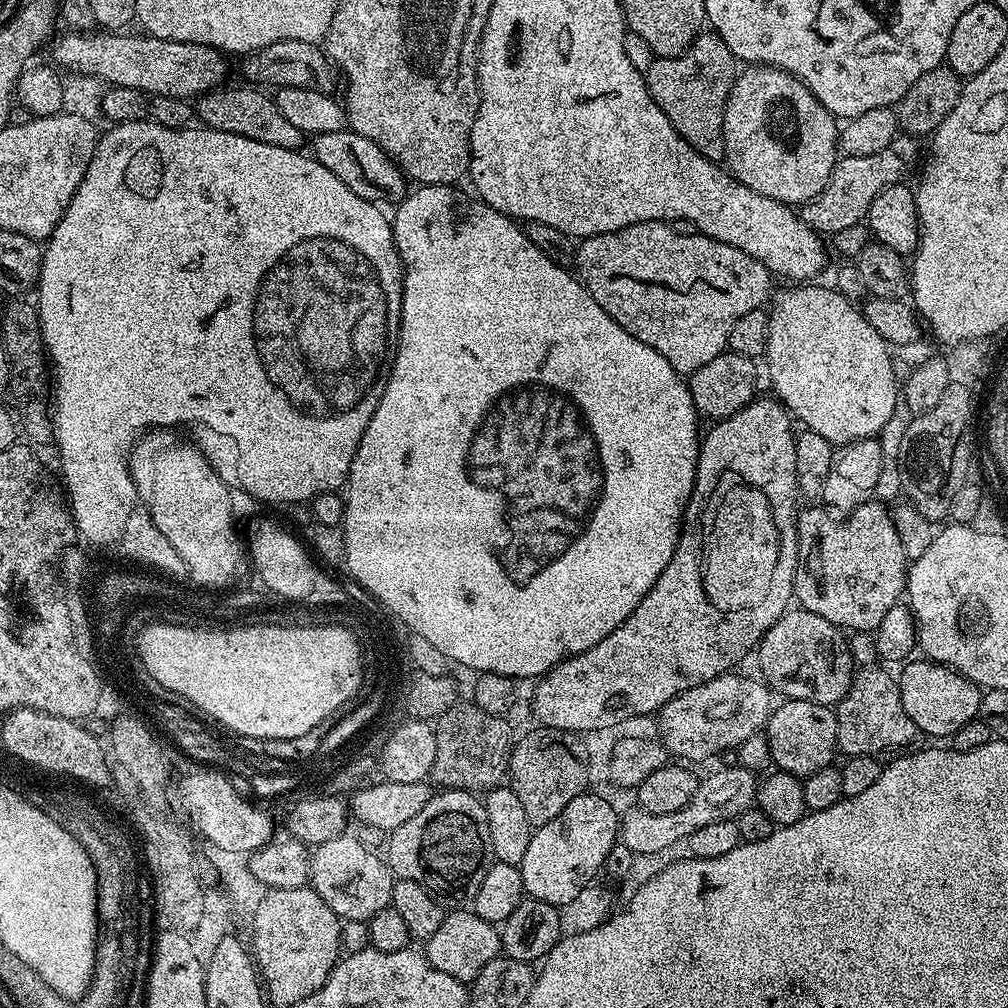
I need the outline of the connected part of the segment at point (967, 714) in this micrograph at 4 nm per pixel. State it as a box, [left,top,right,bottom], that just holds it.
[898,658,982,738]

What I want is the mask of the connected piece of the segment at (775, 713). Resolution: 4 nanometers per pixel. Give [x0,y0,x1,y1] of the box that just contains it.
[766,699,838,778]

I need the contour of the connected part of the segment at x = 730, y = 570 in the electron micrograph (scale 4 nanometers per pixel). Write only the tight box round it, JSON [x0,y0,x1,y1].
[532,398,798,728]

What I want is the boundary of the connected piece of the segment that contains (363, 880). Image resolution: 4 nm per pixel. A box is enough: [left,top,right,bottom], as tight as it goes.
[308,834,394,921]

